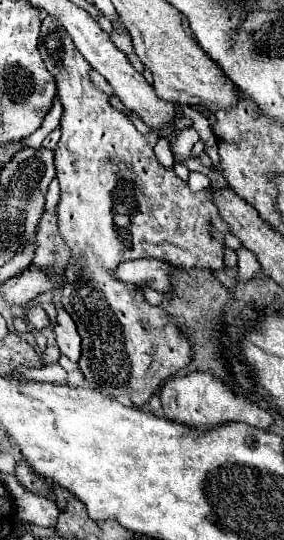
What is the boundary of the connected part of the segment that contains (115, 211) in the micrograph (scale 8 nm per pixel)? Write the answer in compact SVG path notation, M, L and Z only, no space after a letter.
M45 17L41 23L39 53L55 79L57 97L63 105L61 139L55 149L55 167L61 187L57 215L61 237L71 247L71 261L65 271L61 303L81 333L79 371L91 387L99 389L105 397L143 409L147 407L147 401L159 393L161 383L191 361L191 345L181 335L169 313L163 311L161 315L159 307L145 303L139 287L117 281L109 271L113 271L121 261L145 257L184 268L222 269L229 225L221 219L211 191L193 193L187 181L179 179L173 169L165 169L157 161L153 153L159 139L157 133L149 131L147 135L141 135L127 115L111 107L109 97L93 85L89 77L91 67L73 47L65 29L61 29L61 25L51 17Z

